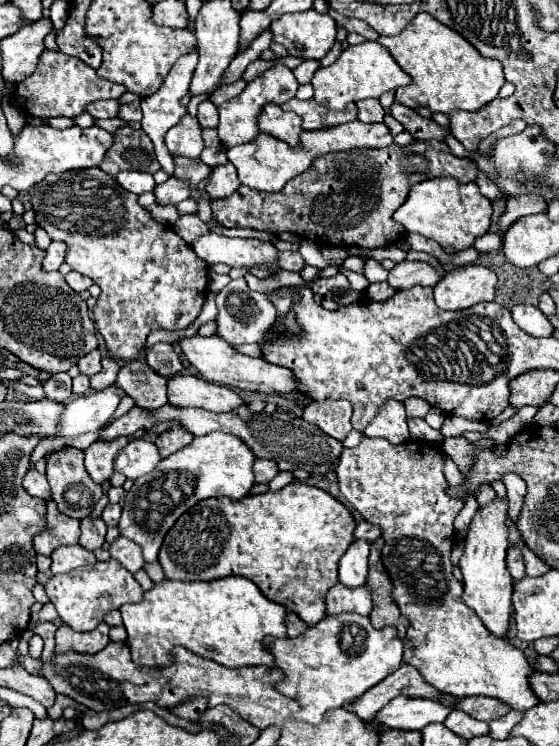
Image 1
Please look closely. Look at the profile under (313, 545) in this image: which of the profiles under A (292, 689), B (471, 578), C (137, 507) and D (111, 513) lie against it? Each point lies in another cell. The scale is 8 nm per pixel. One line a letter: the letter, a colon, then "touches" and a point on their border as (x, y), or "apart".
A: touches (318, 622)
B: apart
C: touches (192, 507)
D: apart

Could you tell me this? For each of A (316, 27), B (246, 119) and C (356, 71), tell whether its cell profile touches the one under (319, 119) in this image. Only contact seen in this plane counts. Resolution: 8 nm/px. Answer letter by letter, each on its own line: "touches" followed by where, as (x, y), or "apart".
A: apart
B: touches (288, 101)
C: touches (331, 109)

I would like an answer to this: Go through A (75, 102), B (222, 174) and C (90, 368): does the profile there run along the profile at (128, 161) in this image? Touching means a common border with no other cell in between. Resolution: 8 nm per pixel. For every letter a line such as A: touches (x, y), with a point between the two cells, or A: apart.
A: apart
B: apart
C: apart

